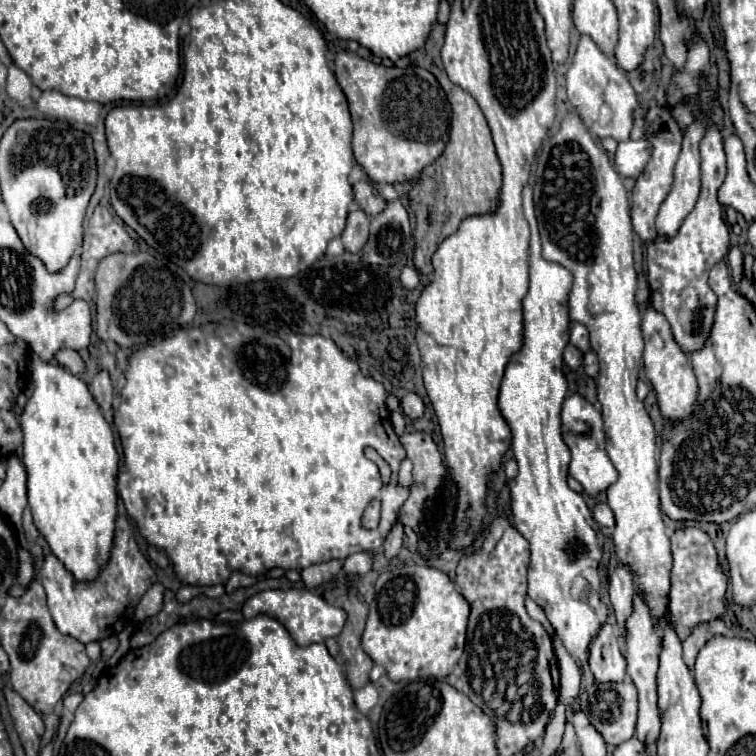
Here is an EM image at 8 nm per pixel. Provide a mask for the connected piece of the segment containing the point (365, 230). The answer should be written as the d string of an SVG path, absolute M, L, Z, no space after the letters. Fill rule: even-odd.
M363 210L349 212L347 226L341 234L341 242L347 252L361 252L369 238L369 216Z

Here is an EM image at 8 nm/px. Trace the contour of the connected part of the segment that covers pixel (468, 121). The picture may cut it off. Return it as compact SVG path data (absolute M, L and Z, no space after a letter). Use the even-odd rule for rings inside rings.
M435 24L425 46L409 56L415 66L429 70L441 82L441 88L445 90L447 100L453 108L451 134L449 134L449 142L443 154L429 168L423 170L423 176L417 180L417 184L409 192L409 204L417 216L415 268L425 276L433 272L431 256L435 254L435 250L447 236L457 232L463 218L469 218L475 214L491 214L499 208L499 194L501 194L501 180L503 180L503 170L495 154L491 130L479 104L469 92L461 90L445 74L445 68L439 56L441 46L443 46L443 36L445 36L445 26ZM445 210L449 212L447 216L445 216Z

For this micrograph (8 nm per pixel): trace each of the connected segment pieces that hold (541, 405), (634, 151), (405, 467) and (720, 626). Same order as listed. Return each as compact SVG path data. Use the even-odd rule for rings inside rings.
M523 188L523 212L531 228L529 242L529 292L523 298L523 348L511 356L499 392L499 408L509 428L513 430L513 454L519 464L519 474L509 482L511 508L515 518L515 528L531 544L529 562L529 598L533 598L547 614L549 624L555 628L563 646L577 662L583 666L587 660L587 650L591 640L597 636L599 628L607 622L607 604L601 600L601 580L597 566L603 556L603 534L597 530L591 510L587 508L581 494L567 486L567 466L569 450L561 438L561 406L567 398L567 380L563 376L563 350L569 344L569 316L567 316L567 296L571 290L573 276L555 262L547 262L541 256L541 240L537 230L537 218L533 212L533 190Z
M639 138L639 140L625 140L619 142L619 148L615 152L615 166L623 176L629 178L637 178L641 174L641 170L645 168L645 164L651 158L651 144L647 138Z
M405 458L405 460L401 462L399 484L403 484L403 486L411 486L411 484L413 484L413 478L411 478L411 460L409 460L409 458Z
M713 620L713 622L707 622L703 626L697 626L697 630L693 630L693 634L683 642L683 660L689 666L689 670L693 670L699 650L713 636L725 636L725 634L727 634L727 626L723 620Z

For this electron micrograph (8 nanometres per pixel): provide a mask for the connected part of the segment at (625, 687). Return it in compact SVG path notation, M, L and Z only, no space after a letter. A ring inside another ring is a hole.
M631 682L591 684L587 686L587 712L605 742L619 746L635 734L637 688Z

